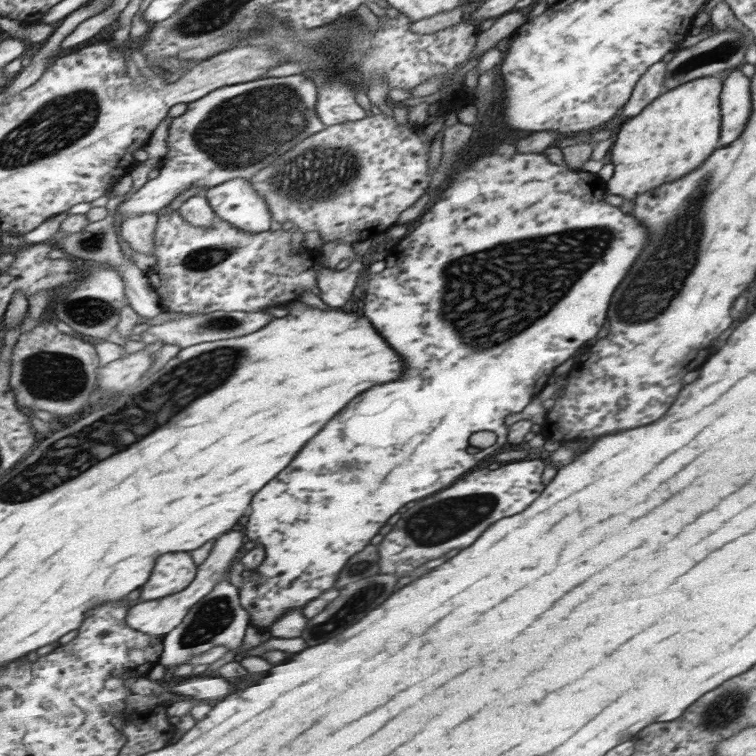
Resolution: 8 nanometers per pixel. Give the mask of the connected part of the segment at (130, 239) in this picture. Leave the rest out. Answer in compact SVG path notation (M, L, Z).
M139 214L125 216L125 221L119 225L122 239L141 254L153 255L155 252L155 230L160 214Z

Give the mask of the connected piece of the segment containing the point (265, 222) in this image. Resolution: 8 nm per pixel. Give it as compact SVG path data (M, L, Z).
M236 178L225 182L223 185L217 185L213 188L209 188L206 193L206 198L209 200L213 210L223 220L231 222L233 226L241 228L241 230L247 230L247 232L267 232L273 224L271 220L271 212L265 204L265 198L263 194L259 194L255 190L253 184L249 184L249 180L246 178Z

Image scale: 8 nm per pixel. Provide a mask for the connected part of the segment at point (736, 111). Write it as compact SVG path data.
M731 72L725 78L725 90L721 90L721 146L733 142L745 128L751 114L750 78L741 72Z

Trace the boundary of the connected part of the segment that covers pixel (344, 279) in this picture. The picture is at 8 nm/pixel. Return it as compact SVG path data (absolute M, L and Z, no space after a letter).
M351 262L345 270L333 272L333 270L321 270L319 288L321 288L321 300L327 306L341 306L351 296L357 276L361 270L361 262Z

